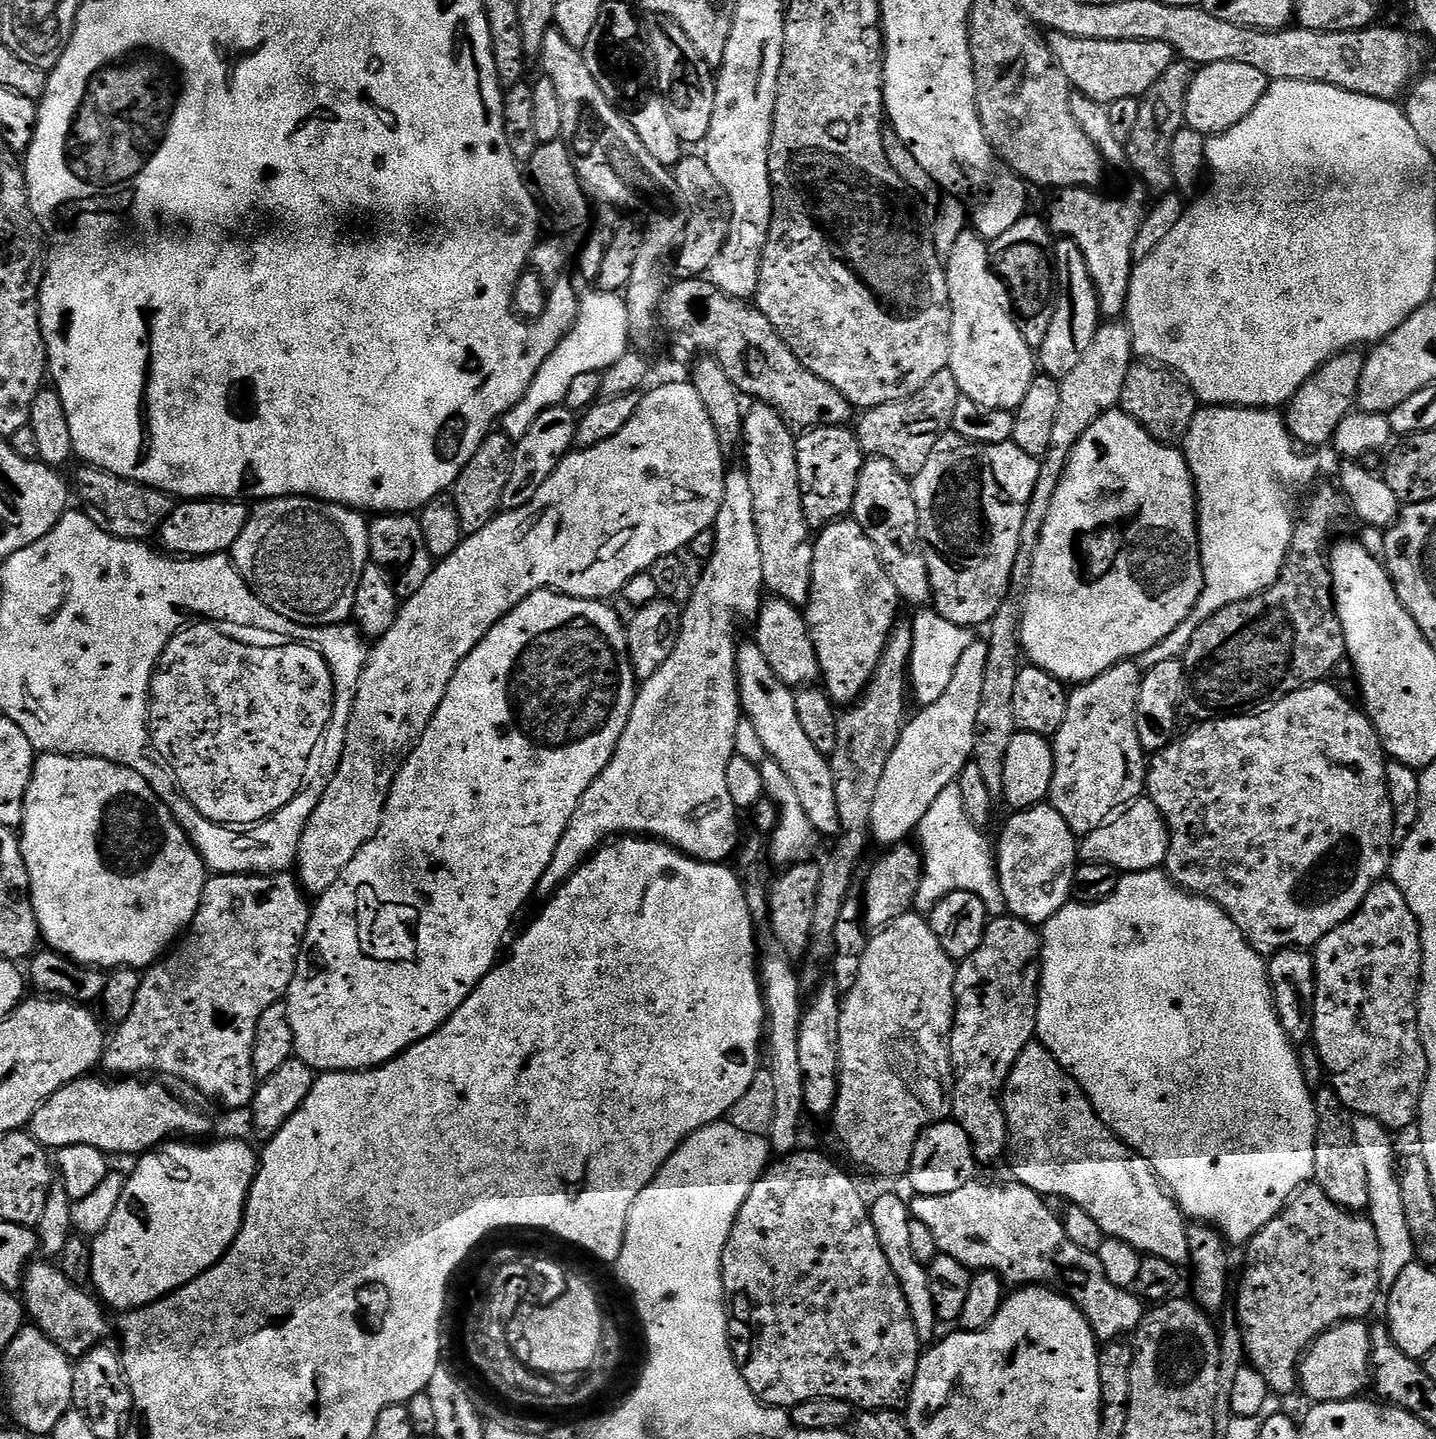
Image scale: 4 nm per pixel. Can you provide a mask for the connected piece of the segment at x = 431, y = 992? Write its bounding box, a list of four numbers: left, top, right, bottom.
[286,588,637,1074]

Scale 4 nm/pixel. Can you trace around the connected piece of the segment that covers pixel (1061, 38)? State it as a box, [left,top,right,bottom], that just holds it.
[1047,32,1174,106]

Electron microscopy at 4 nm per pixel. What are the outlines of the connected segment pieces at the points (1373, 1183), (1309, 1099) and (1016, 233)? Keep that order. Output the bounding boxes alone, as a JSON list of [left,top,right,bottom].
[[1352,1116,1416,1290],[1035,870,1316,1245],[990,214,1060,350]]

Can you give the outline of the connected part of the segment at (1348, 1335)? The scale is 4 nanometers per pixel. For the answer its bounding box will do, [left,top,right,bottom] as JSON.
[1298,1320,1372,1404]

